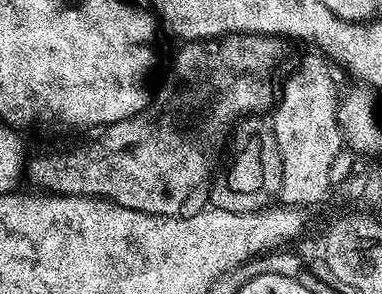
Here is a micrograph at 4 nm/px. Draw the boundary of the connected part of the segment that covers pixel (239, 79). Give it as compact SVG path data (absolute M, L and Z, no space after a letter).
M240 34L239 36L221 36L215 40L192 40L181 45L182 48L174 56L170 64L170 73L166 81L158 88L158 93L153 93L152 99L147 103L140 114L136 114L127 120L121 120L115 124L105 125L101 129L99 140L86 144L80 148L74 148L71 152L60 152L48 156L31 155L26 162L24 173L25 183L35 184L37 191L42 194L53 194L55 196L96 196L103 200L110 200L125 208L131 208L137 212L150 212L154 216L191 216L203 211L211 203L210 186L214 183L216 169L220 164L220 157L228 144L228 137L238 121L250 117L257 117L262 111L269 109L276 100L276 80L274 84L274 67L282 56L283 41L276 36L253 36L252 34Z

